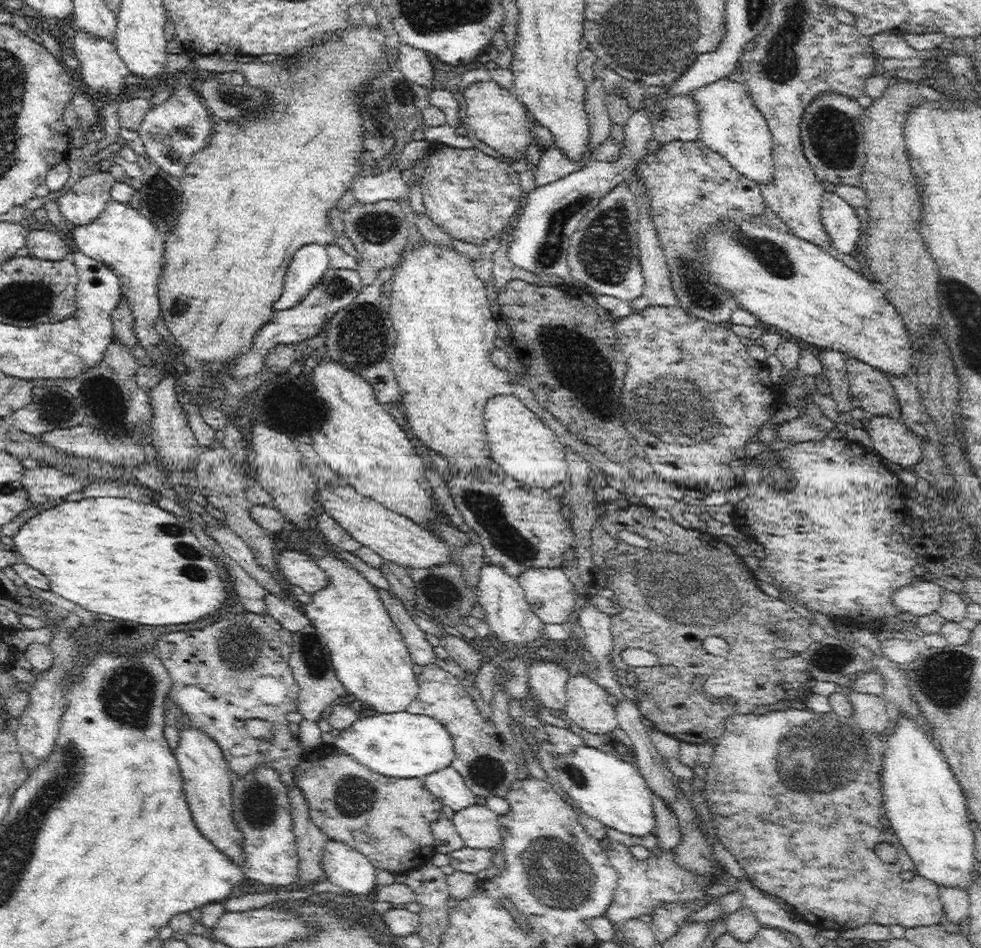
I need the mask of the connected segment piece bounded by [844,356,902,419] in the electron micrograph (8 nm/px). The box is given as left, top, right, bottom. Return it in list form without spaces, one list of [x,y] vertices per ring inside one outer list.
[[[845,356],[844,363],[851,394],[856,400],[859,400],[862,403],[862,409],[866,415],[889,415],[897,419],[902,419],[897,393],[887,375],[851,356]]]

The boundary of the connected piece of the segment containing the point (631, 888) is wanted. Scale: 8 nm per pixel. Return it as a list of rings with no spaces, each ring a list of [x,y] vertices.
[[[608,827],[608,836],[606,837],[610,842],[610,848],[608,848],[606,853],[619,877],[618,893],[612,907],[606,914],[606,917],[614,926],[619,924],[621,927],[628,920],[648,915],[653,912],[656,905],[664,904],[664,902],[676,902],[678,900],[688,902],[688,900],[704,896],[704,892],[706,892],[704,887],[696,885],[694,877],[676,867],[673,861],[673,852],[672,854],[667,854],[666,852],[660,858],[653,858],[652,855],[649,859],[643,861],[637,860],[632,856],[630,848],[636,846],[636,844],[640,844],[653,851],[653,848],[656,846],[656,839],[653,834],[644,836],[644,838],[638,838]]]

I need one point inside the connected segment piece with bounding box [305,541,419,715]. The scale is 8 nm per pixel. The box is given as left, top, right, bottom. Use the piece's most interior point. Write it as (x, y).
(370, 659)

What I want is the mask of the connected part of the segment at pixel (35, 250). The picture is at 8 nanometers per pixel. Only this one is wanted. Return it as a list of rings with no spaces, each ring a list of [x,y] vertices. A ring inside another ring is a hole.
[[[32,229],[27,233],[25,246],[30,254],[48,260],[70,257],[72,246],[69,240],[54,229]]]

